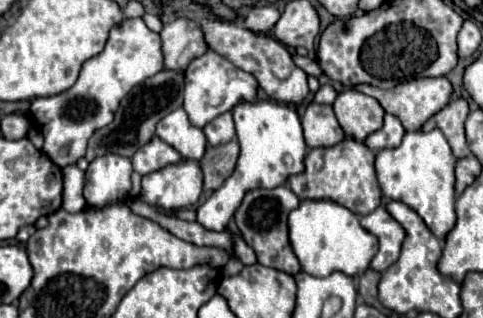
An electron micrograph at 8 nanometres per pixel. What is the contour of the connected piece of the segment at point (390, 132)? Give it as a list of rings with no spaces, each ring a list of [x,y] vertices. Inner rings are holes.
[[[385,114],[385,122],[383,122],[383,128],[369,134],[365,144],[371,148],[371,150],[383,150],[383,148],[395,148],[401,144],[401,138],[403,138],[405,130],[401,126],[401,122],[393,116],[393,114]]]

